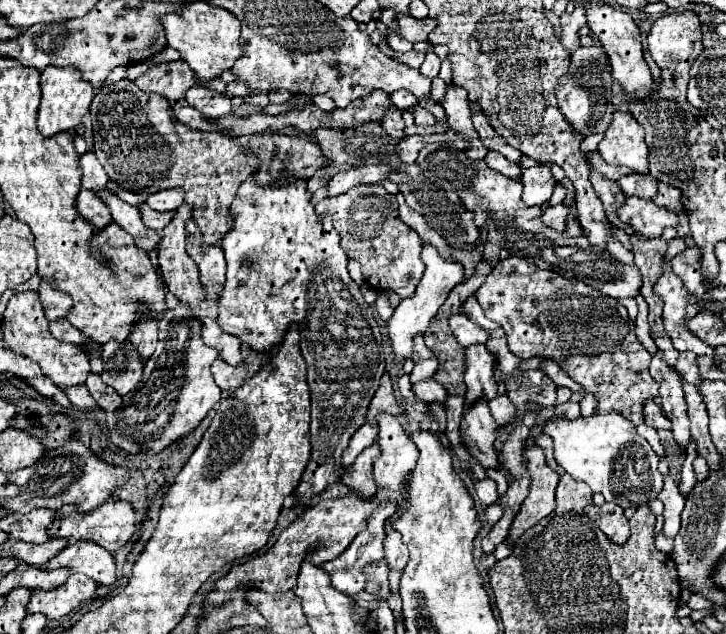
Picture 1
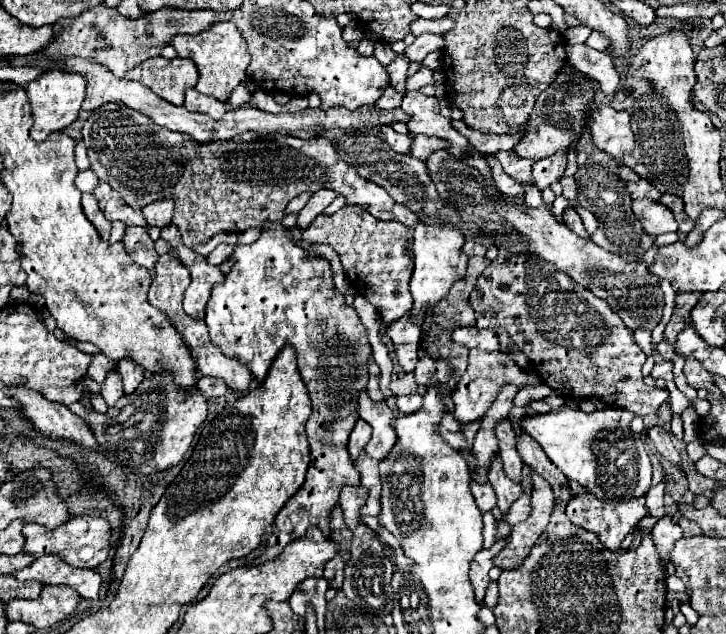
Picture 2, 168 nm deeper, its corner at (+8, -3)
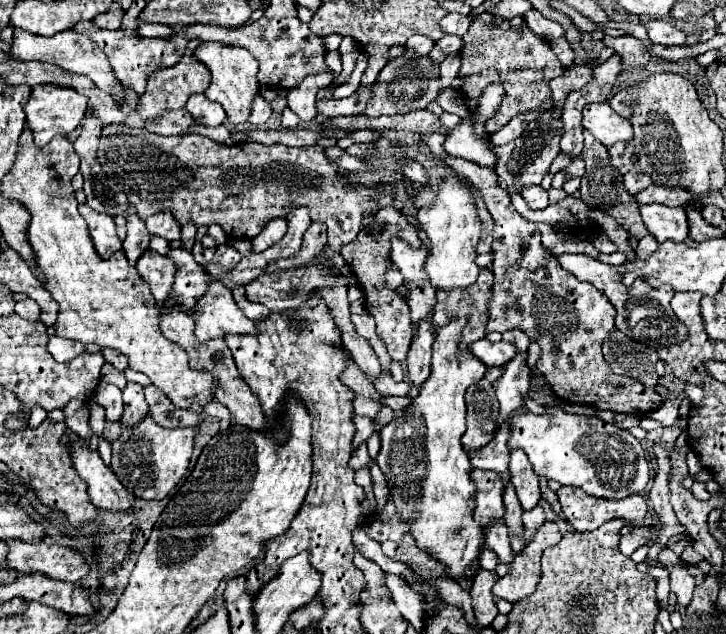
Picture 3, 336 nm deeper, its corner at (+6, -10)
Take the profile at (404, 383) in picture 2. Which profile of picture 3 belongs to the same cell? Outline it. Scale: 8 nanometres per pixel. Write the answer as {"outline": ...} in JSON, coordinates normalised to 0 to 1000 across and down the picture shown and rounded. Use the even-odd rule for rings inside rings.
{"outline":[[[525,588],[519,598],[517,598],[517,614],[525,620],[525,623],[561,623],[566,607],[561,601],[541,601],[541,595],[536,588]]]}

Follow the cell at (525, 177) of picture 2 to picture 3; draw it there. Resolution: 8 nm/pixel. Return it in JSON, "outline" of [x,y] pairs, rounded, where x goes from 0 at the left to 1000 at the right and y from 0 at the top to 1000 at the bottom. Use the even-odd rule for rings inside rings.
{"outline":[[[723,295],[718,311],[726,317],[726,323],[729,323],[731,330],[748,330],[748,326],[756,323],[753,304],[751,304],[745,295]]]}

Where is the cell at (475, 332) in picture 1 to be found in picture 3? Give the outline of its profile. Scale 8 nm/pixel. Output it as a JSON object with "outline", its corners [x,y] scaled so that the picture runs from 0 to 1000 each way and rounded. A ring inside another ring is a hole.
{"outline":[[[668,532],[649,541],[643,547],[657,566],[663,566],[668,576],[693,576],[698,573],[707,560],[709,560],[709,547],[704,541],[687,538],[687,541],[676,541]]]}

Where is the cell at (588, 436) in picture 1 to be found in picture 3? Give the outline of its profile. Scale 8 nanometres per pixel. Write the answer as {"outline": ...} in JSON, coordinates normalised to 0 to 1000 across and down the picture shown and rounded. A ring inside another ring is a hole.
{"outline":[[[778,648],[748,655],[715,651],[701,667],[701,705],[720,708],[740,749],[751,749],[773,765],[803,768],[806,778],[842,790],[880,781],[894,765],[894,733],[883,699],[844,667]]]}

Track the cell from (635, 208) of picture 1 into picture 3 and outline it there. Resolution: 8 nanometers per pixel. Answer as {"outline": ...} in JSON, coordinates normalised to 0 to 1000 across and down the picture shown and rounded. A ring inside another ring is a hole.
{"outline":[[[883,323],[880,333],[888,349],[888,358],[905,377],[905,383],[913,383],[919,377],[944,380],[949,358],[941,326],[921,330],[913,323]]]}

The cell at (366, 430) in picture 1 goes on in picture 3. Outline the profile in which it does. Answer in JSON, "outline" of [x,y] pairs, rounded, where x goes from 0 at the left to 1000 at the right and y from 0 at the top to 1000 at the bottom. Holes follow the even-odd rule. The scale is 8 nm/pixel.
{"outline":[[[489,655],[486,664],[489,664],[489,674],[492,674],[489,689],[486,689],[486,702],[494,705],[497,699],[503,699],[511,689],[511,683],[514,683],[514,664],[506,661],[506,658],[494,658],[494,655]]]}

